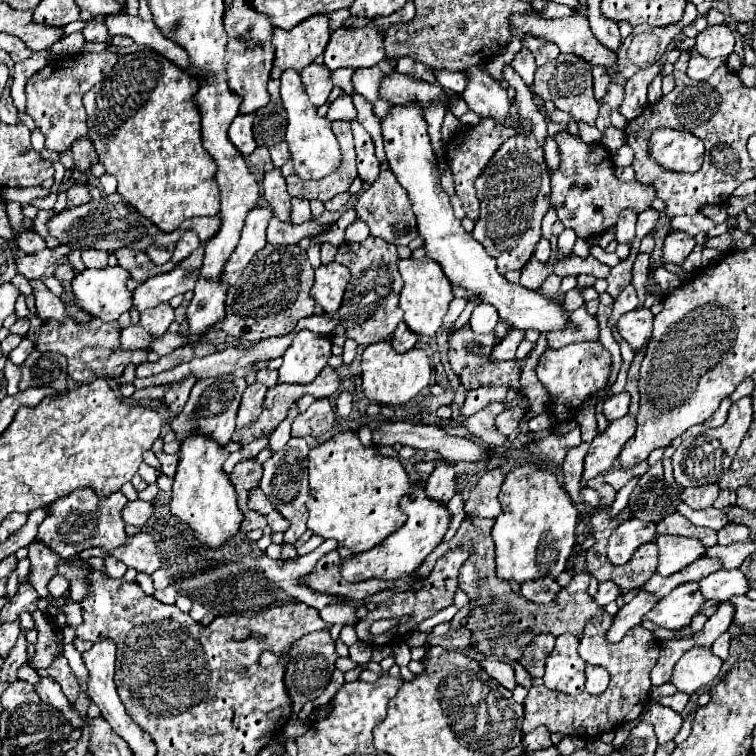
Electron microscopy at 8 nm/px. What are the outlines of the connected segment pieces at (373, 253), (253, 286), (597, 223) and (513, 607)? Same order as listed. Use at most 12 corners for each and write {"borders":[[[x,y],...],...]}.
{"borders":[[[369,235],[343,243],[351,269],[339,307],[359,345],[403,321],[397,247]],[[267,245],[229,287],[215,325],[259,343],[309,317],[313,267]],[[559,131],[551,205],[589,239],[641,213],[651,185],[619,181],[605,147]],[[465,519],[459,575],[475,595],[475,651],[517,661],[539,633],[581,637],[603,615],[589,593],[549,605],[495,579],[495,519]]]}

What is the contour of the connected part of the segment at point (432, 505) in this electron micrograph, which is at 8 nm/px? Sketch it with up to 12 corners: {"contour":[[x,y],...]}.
{"contour":[[419,481],[407,521],[341,563],[347,581],[403,579],[443,541],[451,513]]}

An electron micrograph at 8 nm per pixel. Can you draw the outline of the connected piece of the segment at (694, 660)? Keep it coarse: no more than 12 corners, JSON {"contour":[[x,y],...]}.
{"contour":[[691,647],[673,667],[671,685],[693,695],[713,683],[723,661]]}

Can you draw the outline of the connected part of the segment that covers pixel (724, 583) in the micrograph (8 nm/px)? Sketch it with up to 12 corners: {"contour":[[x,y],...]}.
{"contour":[[719,569],[699,581],[705,599],[717,603],[747,593],[739,569]]}

